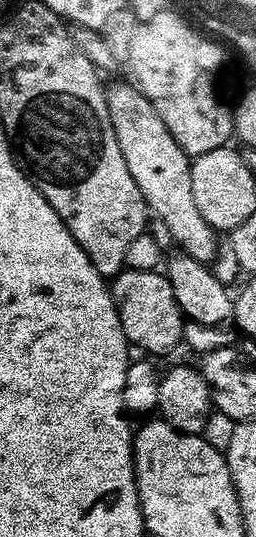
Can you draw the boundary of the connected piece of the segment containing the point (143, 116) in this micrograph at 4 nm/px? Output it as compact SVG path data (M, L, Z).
M115 82L112 86L110 83L106 87L106 92L109 120L113 124L113 132L117 136L117 145L121 148L121 156L125 156L125 164L129 167L129 176L133 176L137 188L141 188L141 196L145 200L148 211L154 217L160 218L165 224L165 228L169 228L172 243L182 253L193 256L193 260L208 264L214 263L217 231L207 223L205 216L201 216L196 202L193 201L192 159L181 148L181 144L177 144L173 132L169 132L169 128L165 128L157 108L153 108L153 104L143 95L138 85L128 82Z

